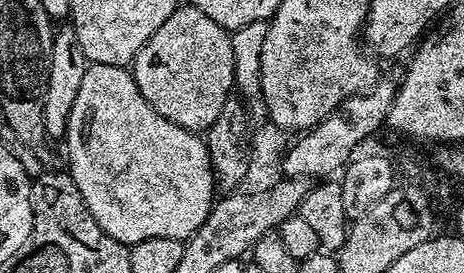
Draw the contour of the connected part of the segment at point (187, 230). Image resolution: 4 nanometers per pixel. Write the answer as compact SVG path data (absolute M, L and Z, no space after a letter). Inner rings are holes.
M93 63L88 66L85 78L81 81L81 89L77 89L77 97L73 100L73 110L69 113L65 136L66 143L67 164L65 164L65 167L73 177L73 181L83 198L84 205L89 209L93 221L97 221L97 225L102 229L103 234L108 235L110 239L116 239L118 243L134 245L141 241L157 238L186 241L195 234L197 229L201 229L201 225L209 217L211 208L217 202L217 194L215 195L215 191L217 192L216 176L211 165L210 153L207 152L206 142L198 134L186 131L185 128L179 127L165 117L161 117L161 113L157 113L150 107L143 94L133 85L133 75L127 67L114 67L113 65L101 65L100 63Z

